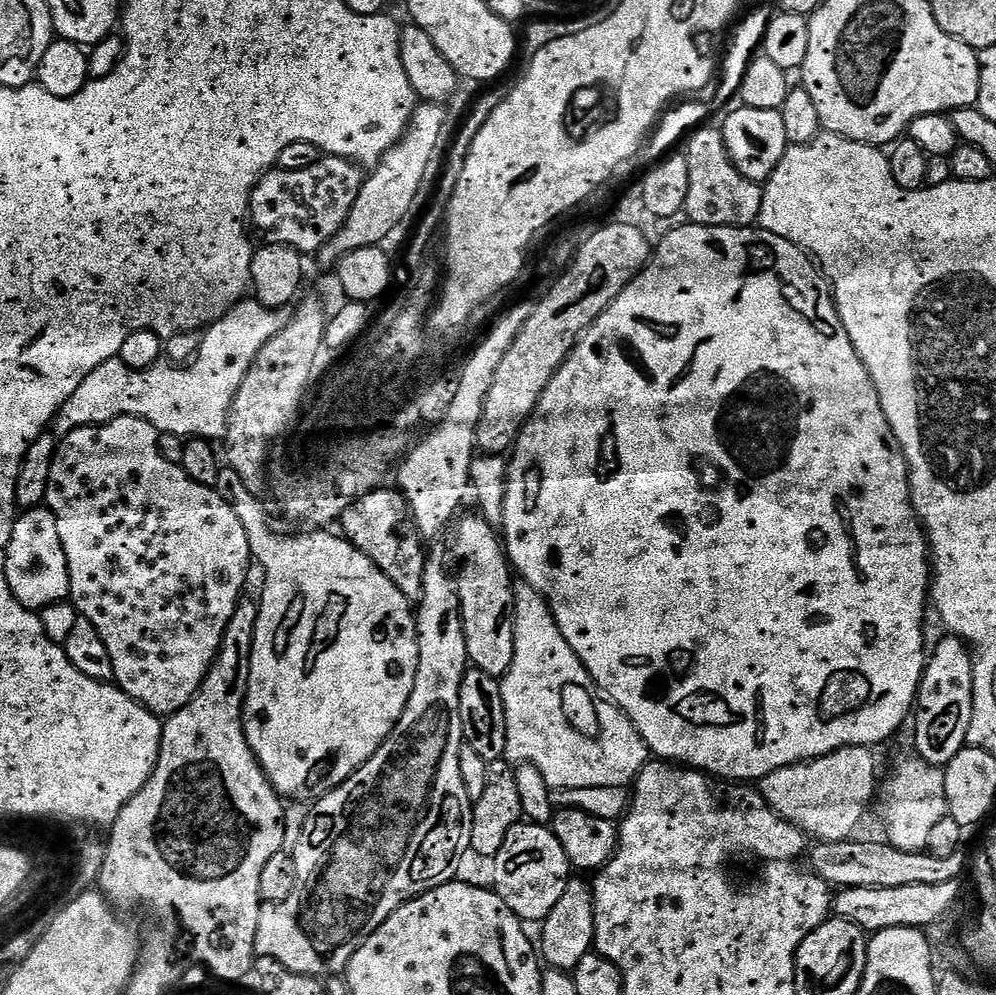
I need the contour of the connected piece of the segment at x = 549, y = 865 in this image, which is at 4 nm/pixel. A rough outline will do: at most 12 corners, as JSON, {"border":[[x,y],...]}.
{"border":[[521,822],[494,857],[494,891],[542,922],[570,879],[551,827]]}

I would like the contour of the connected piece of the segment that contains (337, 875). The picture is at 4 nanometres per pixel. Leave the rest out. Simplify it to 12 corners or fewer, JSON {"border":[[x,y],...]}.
{"border":[[428,560],[402,718],[309,807],[298,886],[257,956],[339,977],[386,918],[453,883],[470,661]]}

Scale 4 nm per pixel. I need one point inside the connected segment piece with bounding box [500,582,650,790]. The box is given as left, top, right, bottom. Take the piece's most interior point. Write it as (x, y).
(556, 719)

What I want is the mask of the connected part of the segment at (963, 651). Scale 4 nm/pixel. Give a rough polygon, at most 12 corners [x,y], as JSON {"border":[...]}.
{"border":[[945,637],[914,705],[915,755],[939,769],[968,744],[969,645]]}

